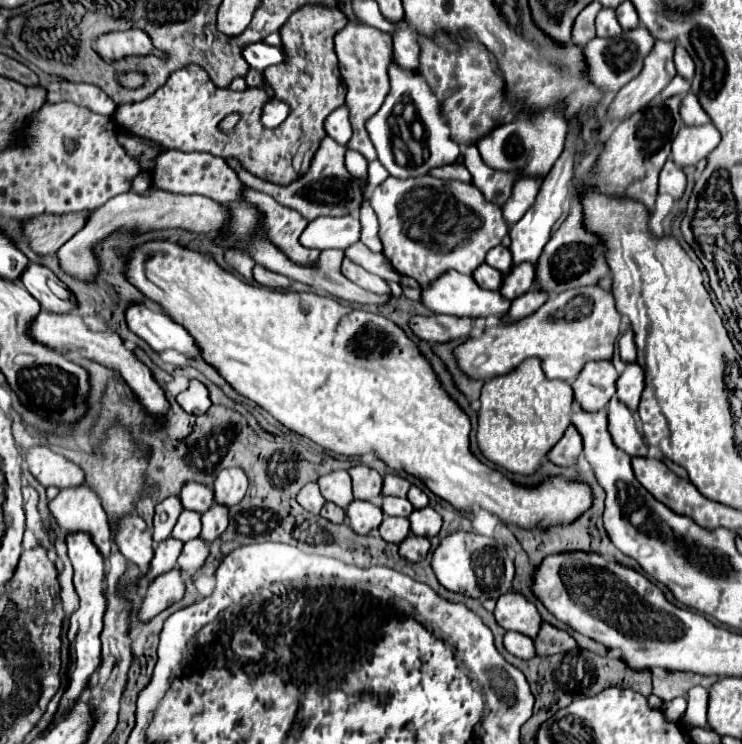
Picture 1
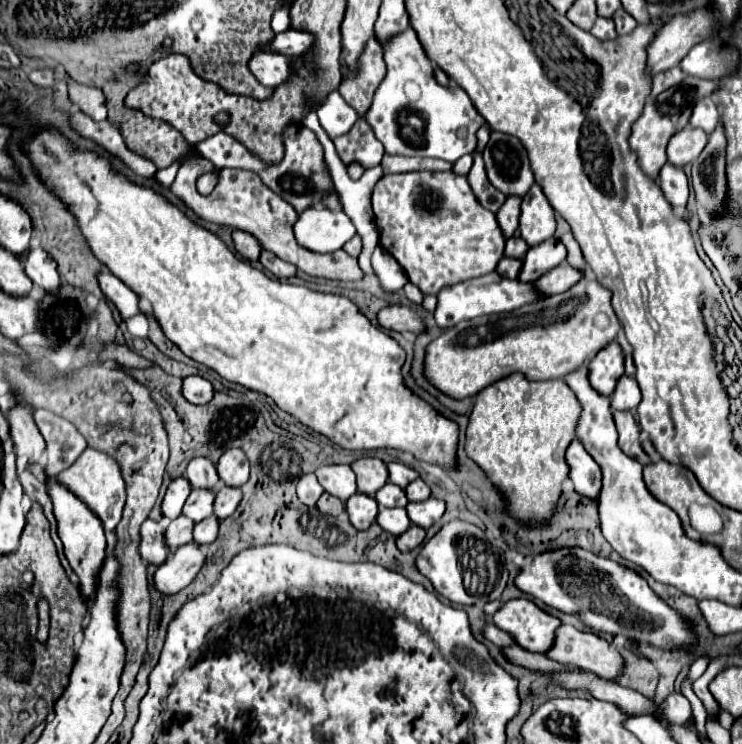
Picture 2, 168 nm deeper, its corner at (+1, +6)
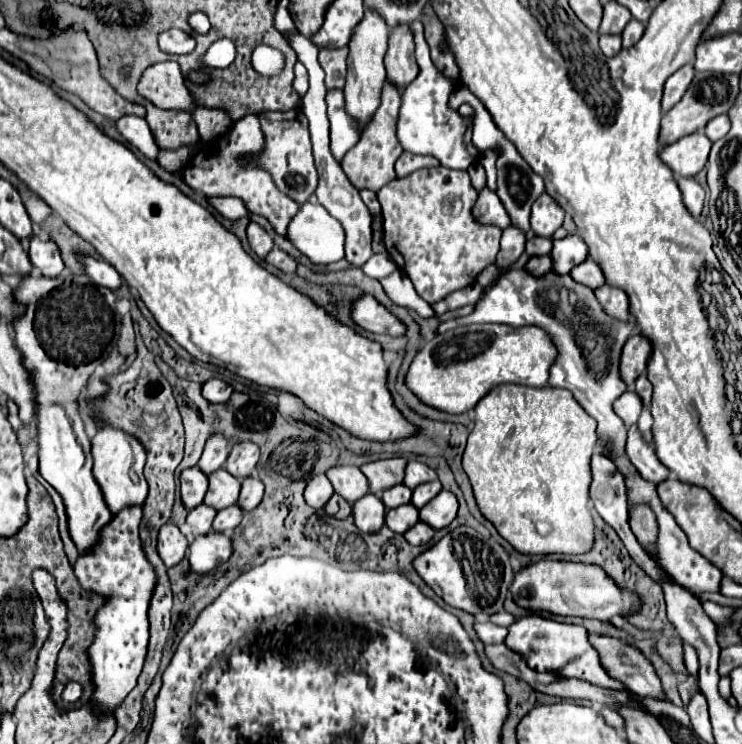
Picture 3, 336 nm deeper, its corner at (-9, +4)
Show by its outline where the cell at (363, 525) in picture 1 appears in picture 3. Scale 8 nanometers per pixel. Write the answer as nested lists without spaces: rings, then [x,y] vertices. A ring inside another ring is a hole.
[[[367,494],[353,504],[353,518],[361,532],[379,532],[385,524],[385,506],[375,494]]]

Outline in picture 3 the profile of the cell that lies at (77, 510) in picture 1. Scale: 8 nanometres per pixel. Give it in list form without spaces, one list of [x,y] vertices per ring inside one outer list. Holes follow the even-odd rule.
[[[121,428],[99,430],[93,440],[93,472],[95,480],[103,488],[103,496],[111,512],[119,512],[123,504],[143,504],[147,498],[147,480],[143,476],[145,466],[145,448],[139,438],[127,434]]]

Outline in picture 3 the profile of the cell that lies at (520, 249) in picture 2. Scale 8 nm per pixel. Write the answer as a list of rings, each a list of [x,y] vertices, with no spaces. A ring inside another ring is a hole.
[[[533,238],[533,240],[527,240],[527,254],[531,256],[545,256],[549,254],[553,248],[553,240],[549,238]]]

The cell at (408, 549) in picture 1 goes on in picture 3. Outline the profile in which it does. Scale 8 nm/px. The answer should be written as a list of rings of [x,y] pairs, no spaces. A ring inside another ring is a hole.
[[[417,522],[413,528],[409,528],[407,532],[405,532],[405,540],[409,542],[409,544],[413,544],[413,546],[421,546],[421,544],[427,544],[431,538],[433,538],[433,528],[429,526],[429,524],[425,524],[425,522]]]

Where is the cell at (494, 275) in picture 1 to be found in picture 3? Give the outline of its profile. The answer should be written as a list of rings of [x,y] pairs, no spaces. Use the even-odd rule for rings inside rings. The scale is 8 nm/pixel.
[[[533,256],[527,266],[525,266],[529,272],[535,272],[535,276],[543,276],[547,272],[551,272],[553,268],[553,260],[551,256]]]

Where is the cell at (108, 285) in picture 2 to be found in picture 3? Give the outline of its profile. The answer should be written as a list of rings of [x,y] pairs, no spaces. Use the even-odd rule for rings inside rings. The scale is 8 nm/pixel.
[[[77,254],[77,260],[83,264],[85,274],[95,280],[95,284],[101,284],[101,286],[107,286],[107,288],[119,288],[121,278],[111,264],[103,262],[103,260],[95,260],[87,254]]]

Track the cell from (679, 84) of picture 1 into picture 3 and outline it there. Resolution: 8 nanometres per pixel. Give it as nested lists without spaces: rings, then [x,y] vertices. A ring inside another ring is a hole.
[[[685,64],[675,74],[671,74],[671,78],[667,78],[665,92],[663,92],[663,102],[661,102],[663,112],[669,112],[683,98],[683,94],[687,92],[693,76],[695,76],[693,64]]]

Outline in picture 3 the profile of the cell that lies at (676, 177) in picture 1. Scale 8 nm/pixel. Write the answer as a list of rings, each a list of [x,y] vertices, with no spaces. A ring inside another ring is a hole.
[[[677,178],[677,184],[681,188],[683,202],[685,202],[687,210],[695,218],[701,218],[701,210],[703,210],[703,202],[705,202],[705,190],[693,178]]]

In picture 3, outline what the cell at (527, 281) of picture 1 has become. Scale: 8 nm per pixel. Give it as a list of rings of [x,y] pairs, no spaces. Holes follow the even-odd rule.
[[[569,234],[563,240],[553,242],[551,258],[555,260],[555,272],[569,274],[573,266],[587,260],[587,244],[579,234]]]

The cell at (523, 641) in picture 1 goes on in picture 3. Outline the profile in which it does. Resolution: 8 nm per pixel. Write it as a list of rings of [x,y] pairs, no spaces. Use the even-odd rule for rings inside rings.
[[[475,620],[473,628],[475,628],[475,632],[483,644],[501,644],[507,636],[507,628],[501,628],[493,622],[477,622]]]

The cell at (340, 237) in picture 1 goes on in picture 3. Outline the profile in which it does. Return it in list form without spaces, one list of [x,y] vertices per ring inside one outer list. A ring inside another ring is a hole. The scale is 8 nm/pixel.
[[[305,202],[299,206],[297,214],[291,218],[287,226],[287,240],[303,252],[313,264],[333,264],[345,258],[345,232],[343,226],[321,206],[313,202]]]

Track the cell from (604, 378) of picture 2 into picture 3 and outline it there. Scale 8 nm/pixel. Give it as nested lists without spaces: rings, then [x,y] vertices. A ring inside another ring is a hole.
[[[639,332],[633,334],[627,340],[623,354],[621,354],[621,376],[627,386],[631,386],[637,380],[637,376],[647,368],[649,356],[651,356],[649,338],[645,338]]]

